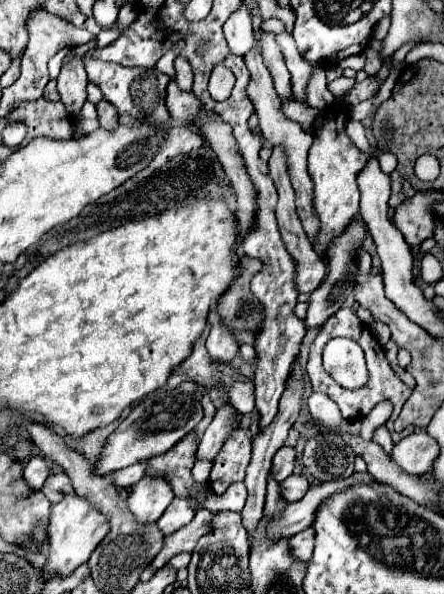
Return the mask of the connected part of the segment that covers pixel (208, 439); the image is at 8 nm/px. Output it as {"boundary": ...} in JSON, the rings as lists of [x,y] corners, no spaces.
{"boundary":[[[230,402],[222,404],[216,414],[214,414],[214,420],[210,422],[210,426],[206,428],[204,436],[200,438],[200,444],[198,444],[198,452],[196,452],[196,458],[206,458],[206,460],[212,460],[218,450],[222,448],[222,444],[226,442],[226,438],[240,428],[240,424],[234,422],[234,406]]]}

